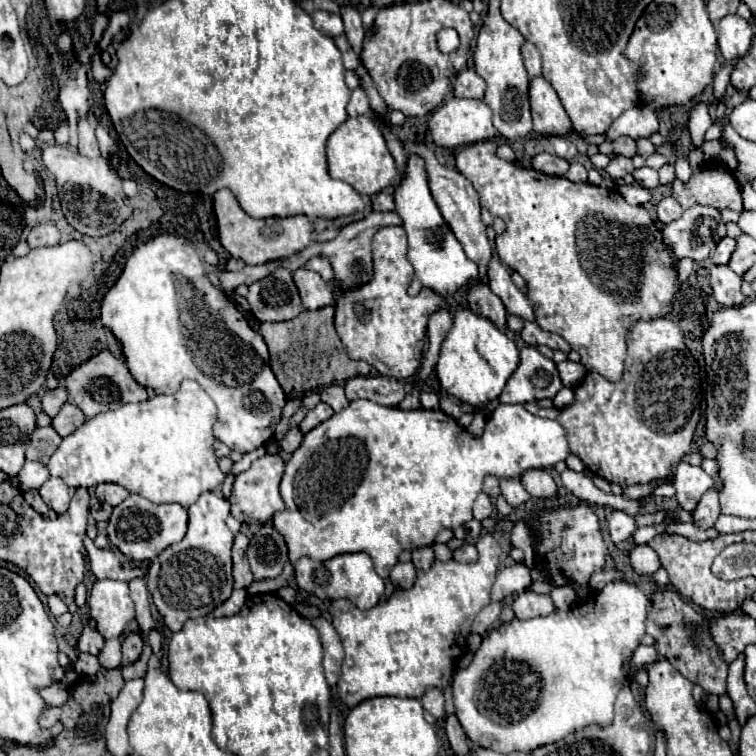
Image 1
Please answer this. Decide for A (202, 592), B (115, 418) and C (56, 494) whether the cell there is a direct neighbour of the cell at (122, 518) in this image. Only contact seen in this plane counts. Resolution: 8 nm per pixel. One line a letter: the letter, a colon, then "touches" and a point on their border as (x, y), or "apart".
A: touches (174, 542)
B: touches (157, 502)
C: apart

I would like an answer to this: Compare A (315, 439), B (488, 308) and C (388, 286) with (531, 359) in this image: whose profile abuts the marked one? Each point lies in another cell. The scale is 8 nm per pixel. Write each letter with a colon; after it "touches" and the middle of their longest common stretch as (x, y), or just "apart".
A: touches (510, 403)
B: apart
C: apart

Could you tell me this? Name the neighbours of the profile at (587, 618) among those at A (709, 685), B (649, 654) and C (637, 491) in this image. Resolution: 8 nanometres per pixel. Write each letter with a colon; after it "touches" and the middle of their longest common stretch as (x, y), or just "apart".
A: touches (647, 614)
B: touches (633, 652)
C: apart

